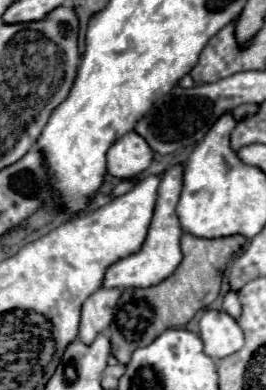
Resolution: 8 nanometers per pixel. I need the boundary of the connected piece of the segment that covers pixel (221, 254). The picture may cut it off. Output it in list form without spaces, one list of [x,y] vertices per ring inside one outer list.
[[[183,234],[181,238],[183,260],[167,280],[151,288],[135,288],[135,290],[125,290],[121,294],[115,308],[115,320],[109,326],[111,354],[121,364],[127,364],[137,348],[151,344],[167,328],[185,326],[201,308],[205,308],[209,302],[213,302],[219,296],[223,270],[229,258],[235,252],[239,252],[245,242],[247,238],[239,234],[215,238],[215,240],[191,238],[191,234]]]

